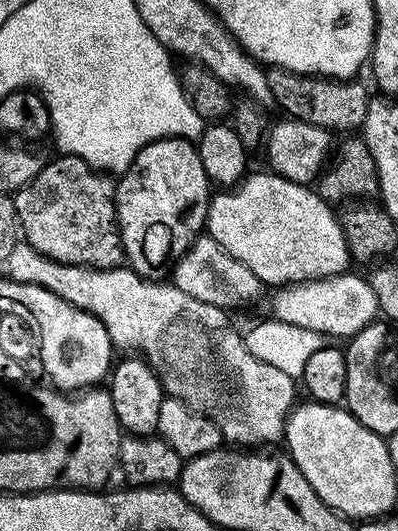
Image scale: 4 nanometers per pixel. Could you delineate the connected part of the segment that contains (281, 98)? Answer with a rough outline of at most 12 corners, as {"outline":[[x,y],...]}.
{"outline":[[267,70],[284,115],[332,132],[362,127],[359,80]]}

